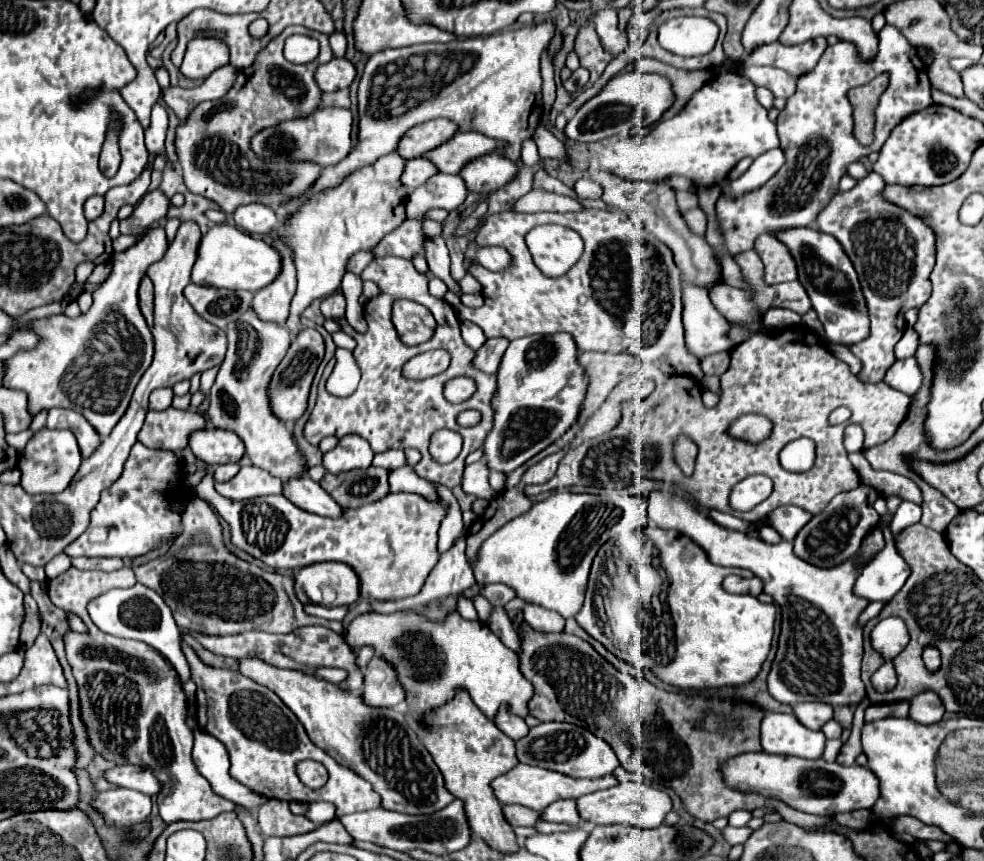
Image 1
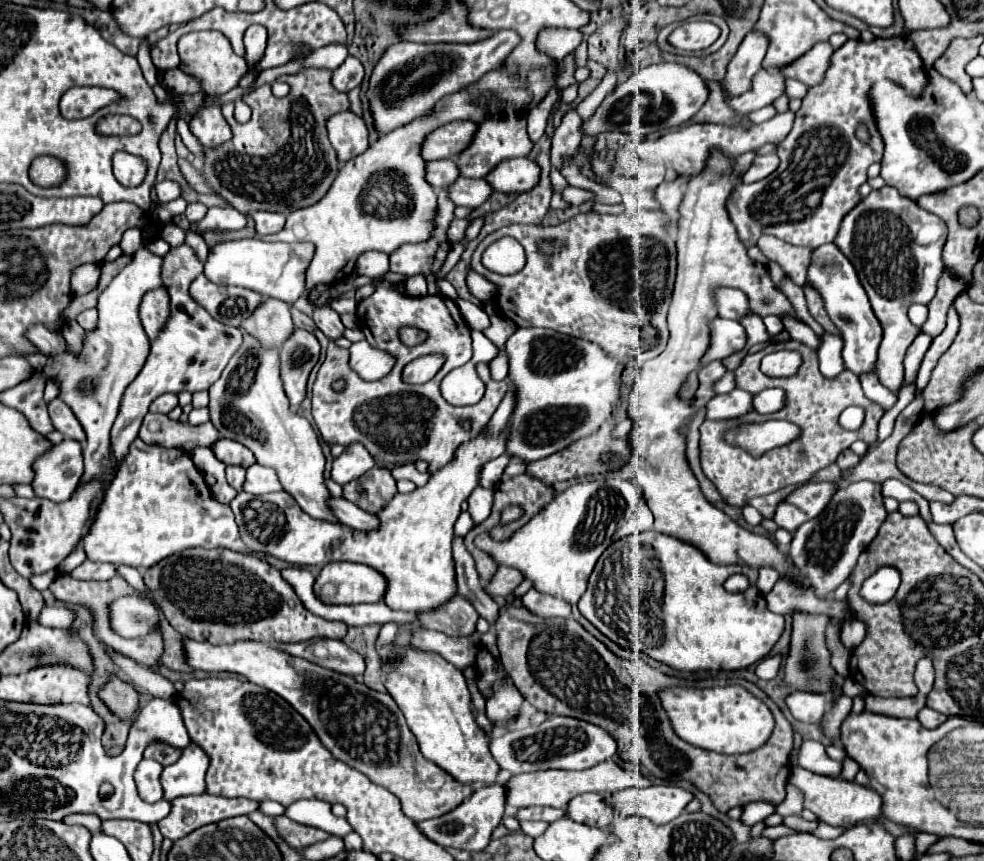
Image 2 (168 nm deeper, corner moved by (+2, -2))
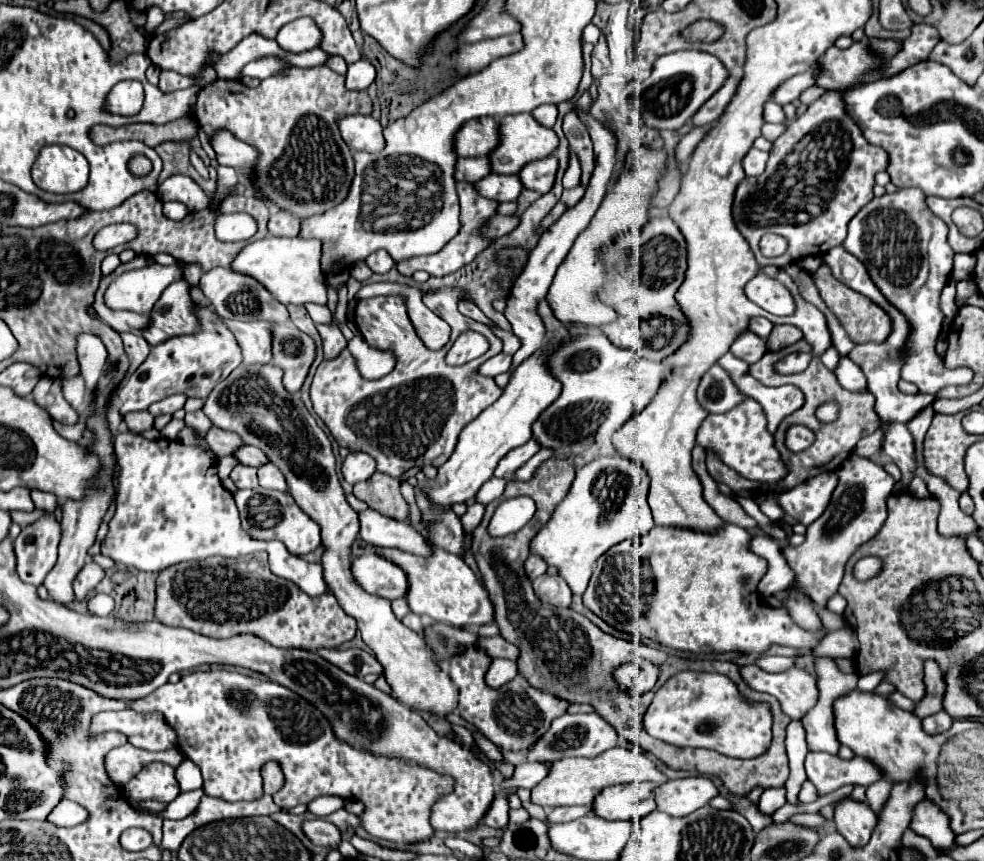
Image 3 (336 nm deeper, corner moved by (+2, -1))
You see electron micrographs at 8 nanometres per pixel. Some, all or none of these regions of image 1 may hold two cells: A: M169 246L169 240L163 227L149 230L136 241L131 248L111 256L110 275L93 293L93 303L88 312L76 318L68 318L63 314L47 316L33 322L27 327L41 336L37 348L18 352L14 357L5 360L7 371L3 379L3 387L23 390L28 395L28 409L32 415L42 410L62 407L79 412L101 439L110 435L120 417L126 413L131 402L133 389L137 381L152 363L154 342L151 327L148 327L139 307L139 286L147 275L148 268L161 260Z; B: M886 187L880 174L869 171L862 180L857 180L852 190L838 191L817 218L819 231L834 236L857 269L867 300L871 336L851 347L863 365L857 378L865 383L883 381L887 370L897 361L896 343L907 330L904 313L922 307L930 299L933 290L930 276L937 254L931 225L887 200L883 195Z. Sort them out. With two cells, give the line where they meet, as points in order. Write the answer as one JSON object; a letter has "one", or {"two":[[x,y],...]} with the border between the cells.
{"A":"one","B":"one"}

